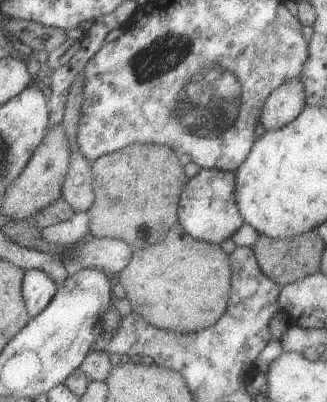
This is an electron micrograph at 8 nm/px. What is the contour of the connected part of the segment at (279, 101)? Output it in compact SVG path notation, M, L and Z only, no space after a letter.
M289 80L277 88L265 103L261 130L279 130L291 124L305 110L306 98L302 80Z

